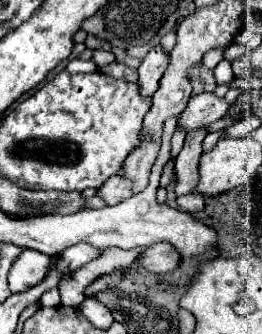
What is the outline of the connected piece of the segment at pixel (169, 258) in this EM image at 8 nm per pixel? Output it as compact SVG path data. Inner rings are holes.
M157 242L147 246L145 250L141 250L135 258L135 262L141 260L143 268L147 272L155 272L155 274L171 274L173 268L179 266L181 256L179 252L169 244L169 242Z

